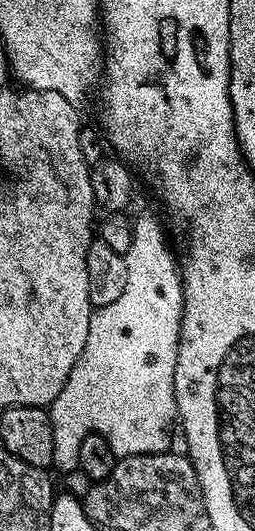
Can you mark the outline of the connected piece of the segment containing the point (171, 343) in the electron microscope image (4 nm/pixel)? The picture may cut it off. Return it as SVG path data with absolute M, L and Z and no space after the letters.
M154 220L133 221L134 233L132 234L132 246L124 253L126 265L128 266L128 282L124 285L124 294L116 298L116 302L108 302L108 306L94 308L90 313L88 322L88 338L84 342L84 350L72 366L72 374L68 374L68 382L60 390L60 394L55 398L54 403L49 405L48 411L52 422L52 458L53 467L59 468L62 474L73 473L78 466L78 455L80 454L80 442L91 434L103 436L108 442L108 446L114 451L115 457L135 456L136 454L156 454L167 451L170 444L170 427L175 427L178 407L174 397L174 371L176 370L176 358L178 357L178 335L182 325L182 274L179 261L176 256L170 253L170 244L166 241L166 236L162 233L162 228Z

